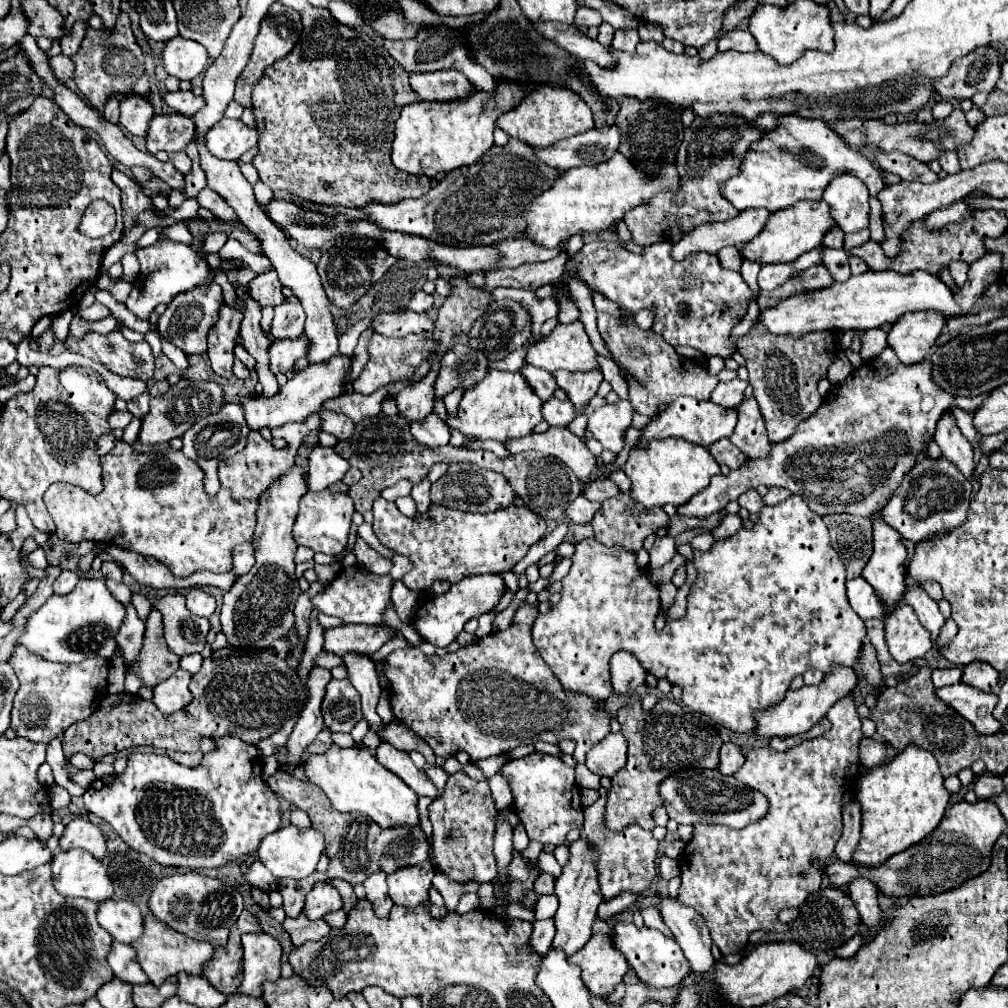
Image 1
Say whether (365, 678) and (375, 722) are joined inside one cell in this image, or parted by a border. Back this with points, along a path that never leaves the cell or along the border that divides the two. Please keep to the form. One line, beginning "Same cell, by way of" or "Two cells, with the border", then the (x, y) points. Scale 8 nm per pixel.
Same cell, by way of (373, 718)

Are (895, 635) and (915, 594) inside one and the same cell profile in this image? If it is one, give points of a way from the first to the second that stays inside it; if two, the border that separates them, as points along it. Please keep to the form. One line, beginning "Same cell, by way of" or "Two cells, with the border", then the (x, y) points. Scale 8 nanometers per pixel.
Two cells, with the border (895, 608), (905, 604), (912, 607), (920, 623), (925, 627), (925, 630), (929, 631), (933, 642)

